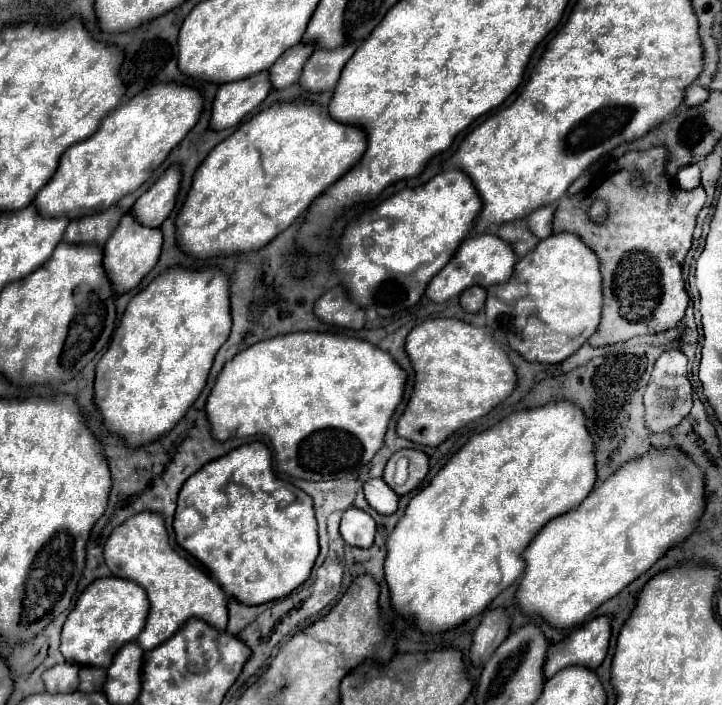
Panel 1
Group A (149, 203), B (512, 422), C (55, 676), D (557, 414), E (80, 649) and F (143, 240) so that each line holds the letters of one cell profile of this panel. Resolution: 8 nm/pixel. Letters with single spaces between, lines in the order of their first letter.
A
B D
C
E
F

